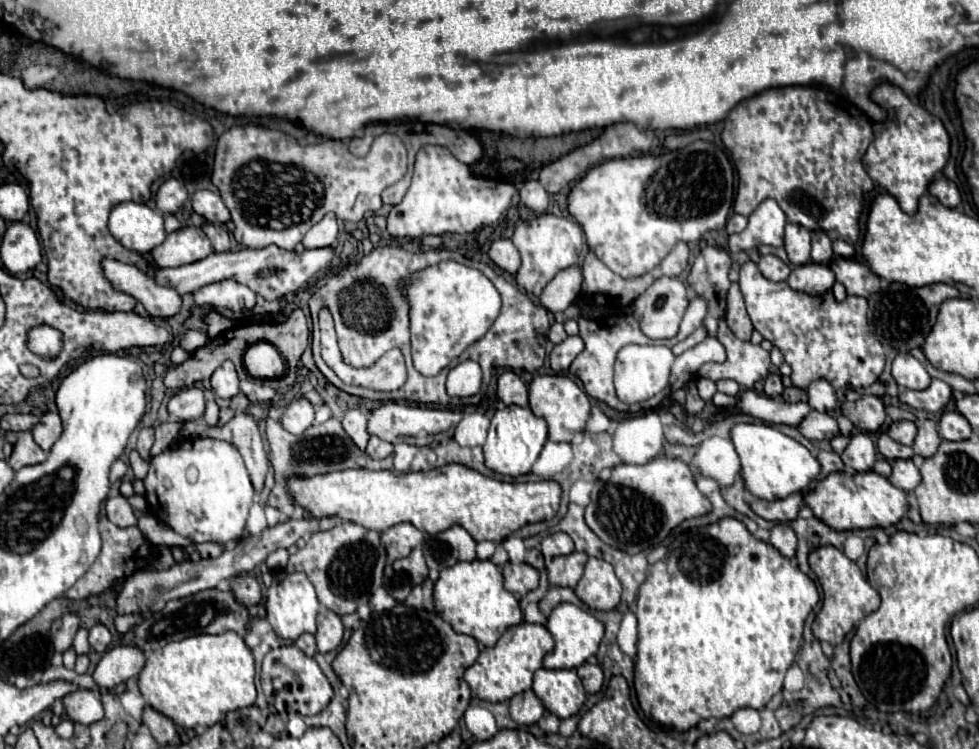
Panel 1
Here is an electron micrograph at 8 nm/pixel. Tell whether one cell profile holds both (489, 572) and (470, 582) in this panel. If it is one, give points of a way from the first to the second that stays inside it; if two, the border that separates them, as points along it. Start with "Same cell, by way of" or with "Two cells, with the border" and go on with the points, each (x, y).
Same cell, by way of (479, 575)

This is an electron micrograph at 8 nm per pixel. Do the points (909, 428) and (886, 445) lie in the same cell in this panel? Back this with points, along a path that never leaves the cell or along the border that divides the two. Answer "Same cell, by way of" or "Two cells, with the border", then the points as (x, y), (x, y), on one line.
Two cells, with the border (884, 430), (887, 432), (887, 435), (889, 435), (889, 437), (893, 439), (893, 441), (896, 441), (897, 443), (903, 445), (912, 446)

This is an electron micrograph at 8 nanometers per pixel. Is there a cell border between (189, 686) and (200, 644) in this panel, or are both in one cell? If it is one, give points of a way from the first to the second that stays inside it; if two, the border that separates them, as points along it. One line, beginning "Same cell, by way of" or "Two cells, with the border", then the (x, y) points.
Same cell, by way of (196, 665)

